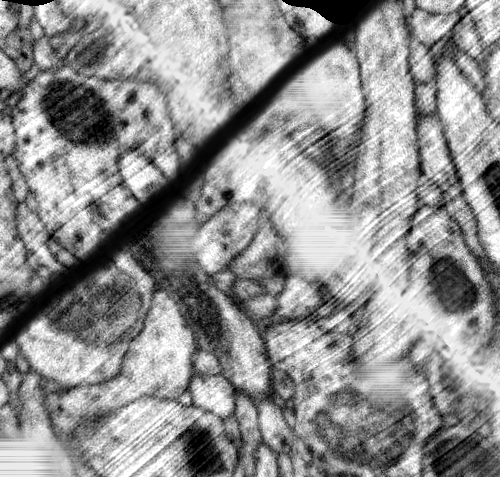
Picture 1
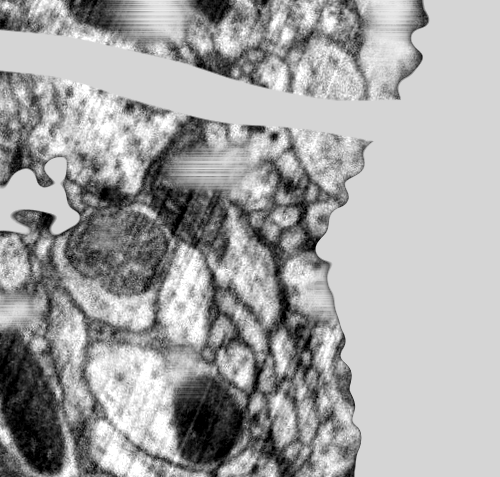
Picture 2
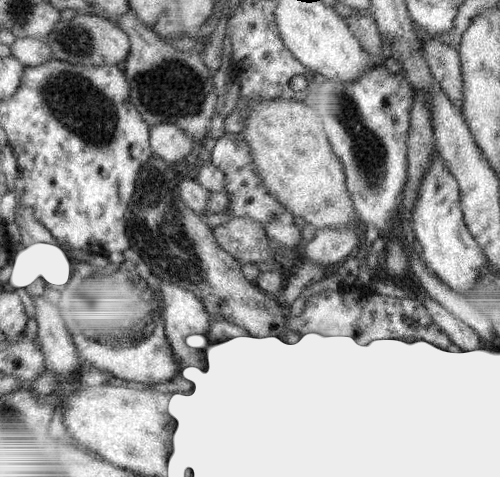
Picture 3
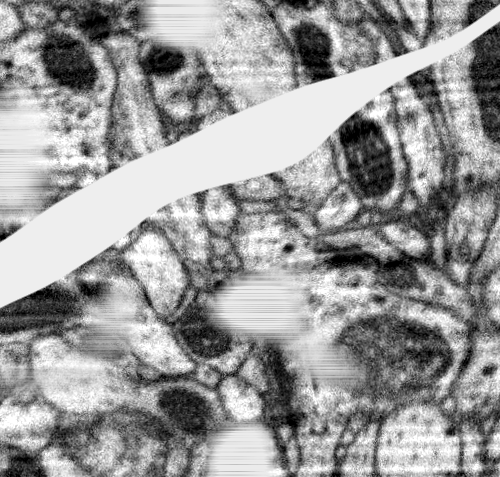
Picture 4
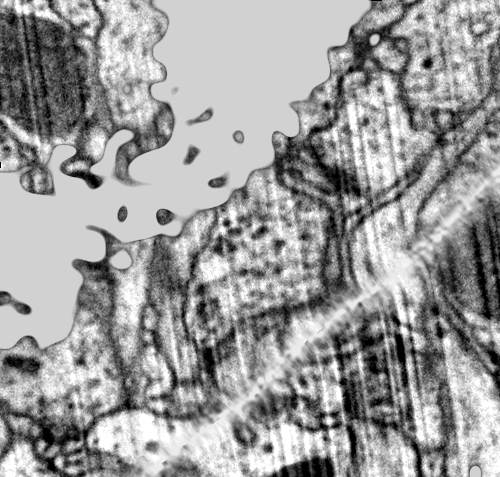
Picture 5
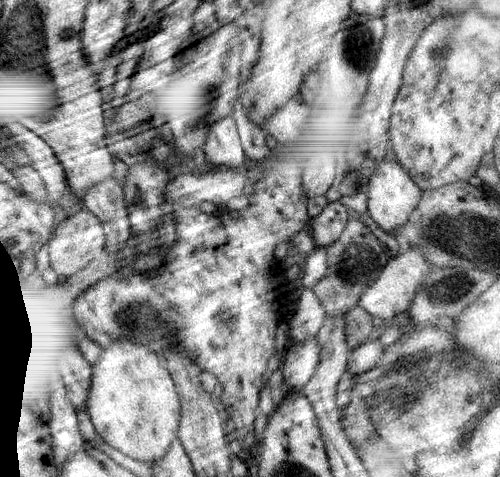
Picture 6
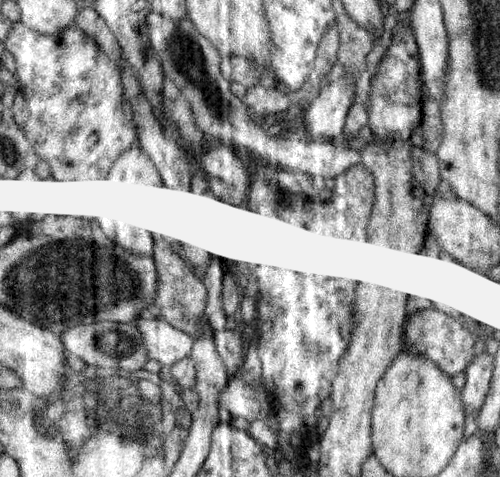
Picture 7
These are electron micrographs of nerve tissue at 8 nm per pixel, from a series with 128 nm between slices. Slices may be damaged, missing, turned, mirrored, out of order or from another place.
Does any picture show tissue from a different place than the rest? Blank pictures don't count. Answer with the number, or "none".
5

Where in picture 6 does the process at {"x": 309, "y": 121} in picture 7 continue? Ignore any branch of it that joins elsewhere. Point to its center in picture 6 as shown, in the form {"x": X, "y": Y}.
{"x": 221, "y": 147}

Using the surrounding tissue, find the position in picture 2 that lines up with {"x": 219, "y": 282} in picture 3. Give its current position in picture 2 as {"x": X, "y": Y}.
{"x": 226, "y": 229}

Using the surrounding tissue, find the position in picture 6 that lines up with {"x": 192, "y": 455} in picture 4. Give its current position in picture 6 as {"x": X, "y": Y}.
{"x": 344, "y": 424}

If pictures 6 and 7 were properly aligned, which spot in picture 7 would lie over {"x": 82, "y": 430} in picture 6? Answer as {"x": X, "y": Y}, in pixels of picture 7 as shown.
{"x": 468, "y": 466}

